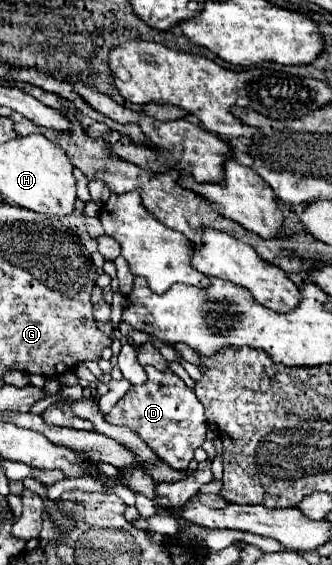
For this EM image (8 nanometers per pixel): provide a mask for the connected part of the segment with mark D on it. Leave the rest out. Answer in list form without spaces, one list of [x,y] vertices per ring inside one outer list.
[[[149,366],[145,372],[149,380],[141,386],[131,386],[105,416],[105,420],[115,426],[129,426],[163,462],[175,470],[187,470],[189,462],[193,460],[193,452],[205,442],[207,422],[203,416],[203,404],[199,404],[195,392],[189,390],[177,374],[161,372]]]

